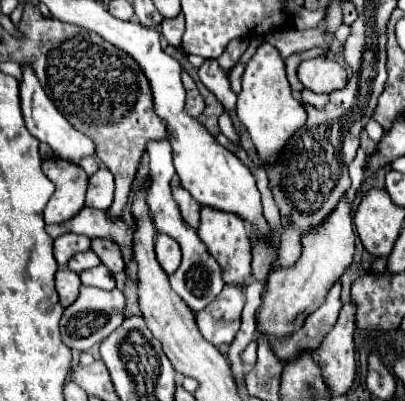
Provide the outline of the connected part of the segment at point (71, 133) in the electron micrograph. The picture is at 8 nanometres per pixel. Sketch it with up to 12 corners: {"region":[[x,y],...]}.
{"region":[[23,66],[21,110],[27,130],[55,156],[79,164],[95,154]]}

